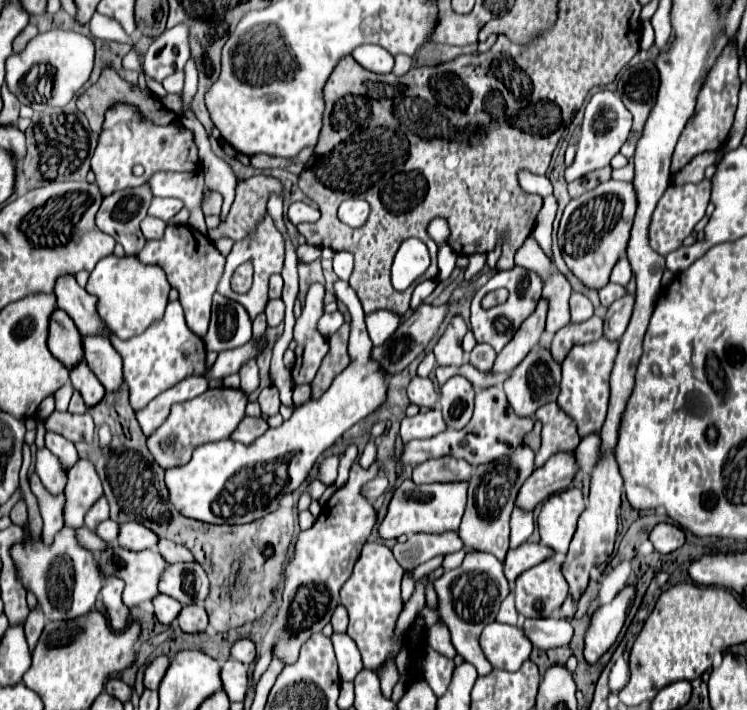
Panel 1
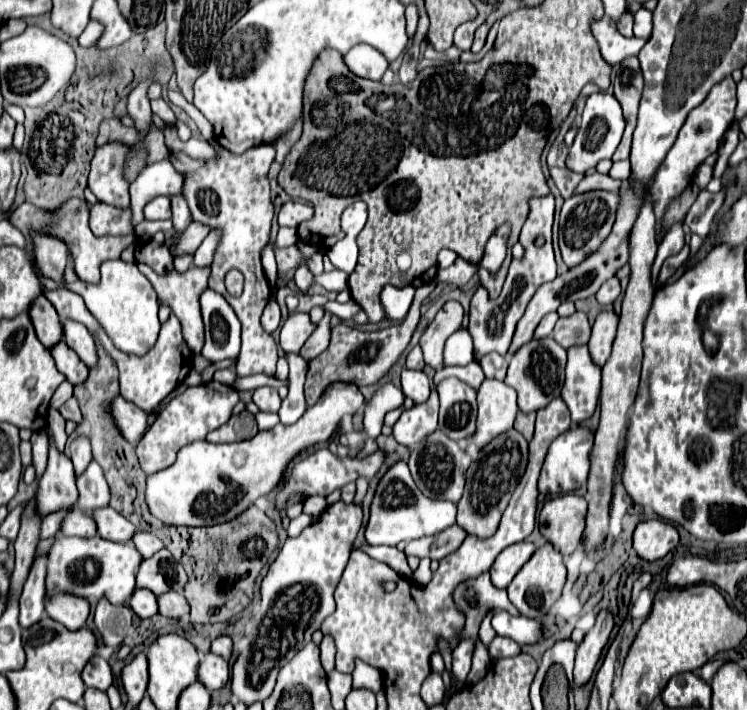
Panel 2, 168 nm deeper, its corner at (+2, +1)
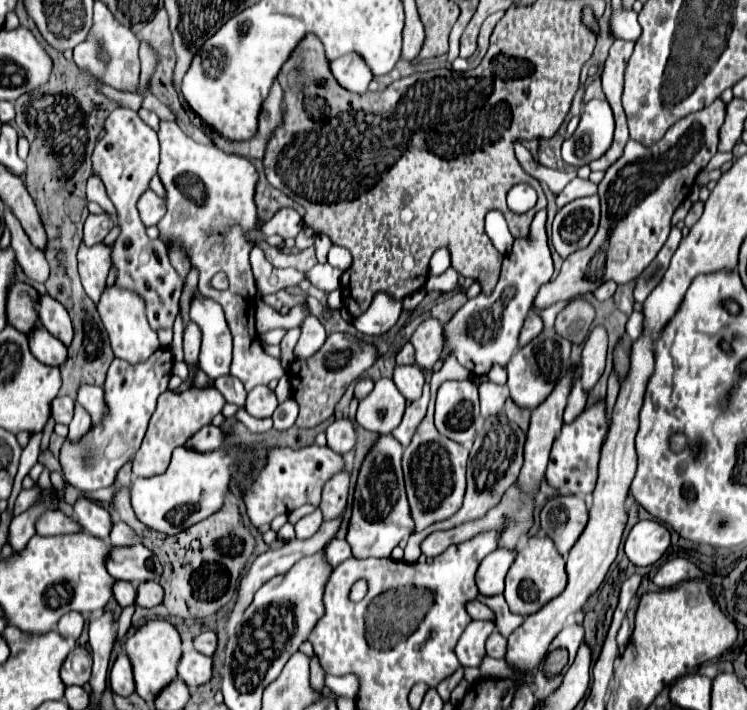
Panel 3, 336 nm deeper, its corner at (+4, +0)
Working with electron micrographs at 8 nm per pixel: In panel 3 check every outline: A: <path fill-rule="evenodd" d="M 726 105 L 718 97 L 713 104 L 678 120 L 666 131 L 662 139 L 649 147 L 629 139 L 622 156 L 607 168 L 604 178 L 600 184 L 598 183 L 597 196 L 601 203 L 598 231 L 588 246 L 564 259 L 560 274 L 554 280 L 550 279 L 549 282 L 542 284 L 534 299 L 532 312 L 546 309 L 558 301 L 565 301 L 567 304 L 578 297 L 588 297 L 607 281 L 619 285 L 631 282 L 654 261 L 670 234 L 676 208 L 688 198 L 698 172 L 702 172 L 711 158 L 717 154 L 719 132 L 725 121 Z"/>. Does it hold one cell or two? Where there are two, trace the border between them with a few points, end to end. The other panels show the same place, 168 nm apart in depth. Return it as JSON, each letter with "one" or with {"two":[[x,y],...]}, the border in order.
{"A":"one"}

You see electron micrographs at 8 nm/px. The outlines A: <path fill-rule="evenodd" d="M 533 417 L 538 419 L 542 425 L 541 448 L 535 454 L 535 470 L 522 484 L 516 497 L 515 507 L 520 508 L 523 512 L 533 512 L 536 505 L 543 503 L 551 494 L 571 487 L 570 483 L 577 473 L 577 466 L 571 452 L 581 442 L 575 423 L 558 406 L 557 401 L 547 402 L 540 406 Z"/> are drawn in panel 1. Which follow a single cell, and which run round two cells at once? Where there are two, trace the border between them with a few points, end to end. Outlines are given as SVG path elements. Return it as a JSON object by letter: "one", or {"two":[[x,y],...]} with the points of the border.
{"A":{"two":[[570,453],[568,451],[559,452],[552,455],[541,466],[535,467]]}}

